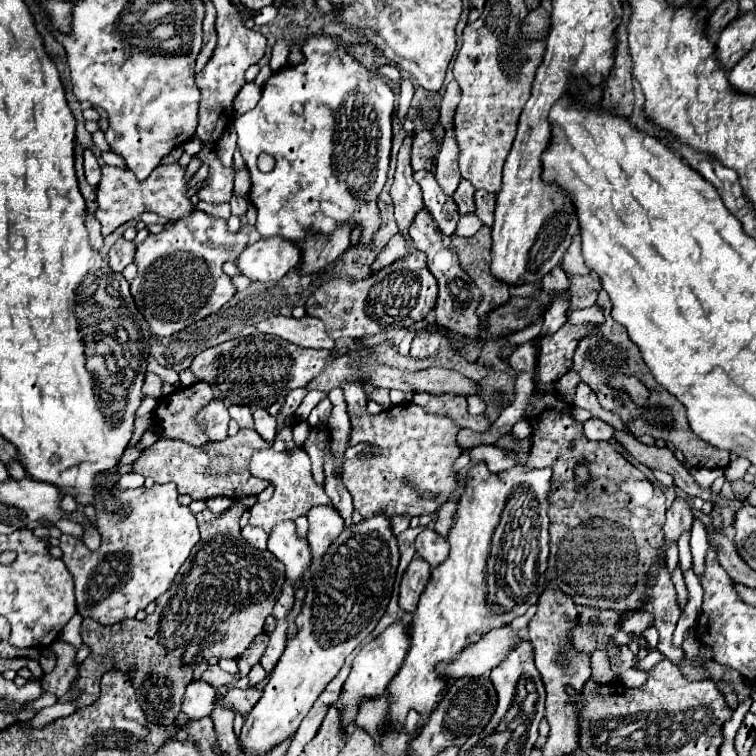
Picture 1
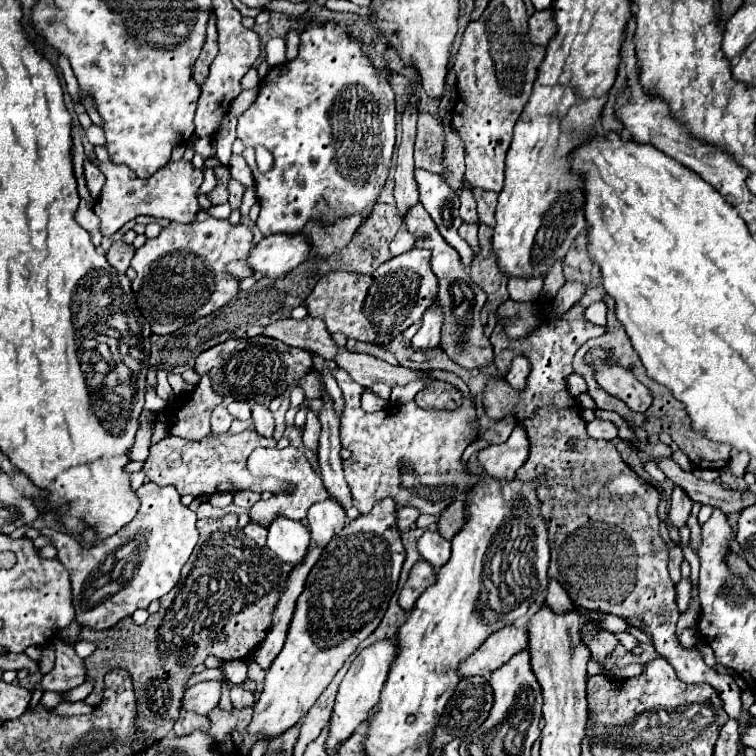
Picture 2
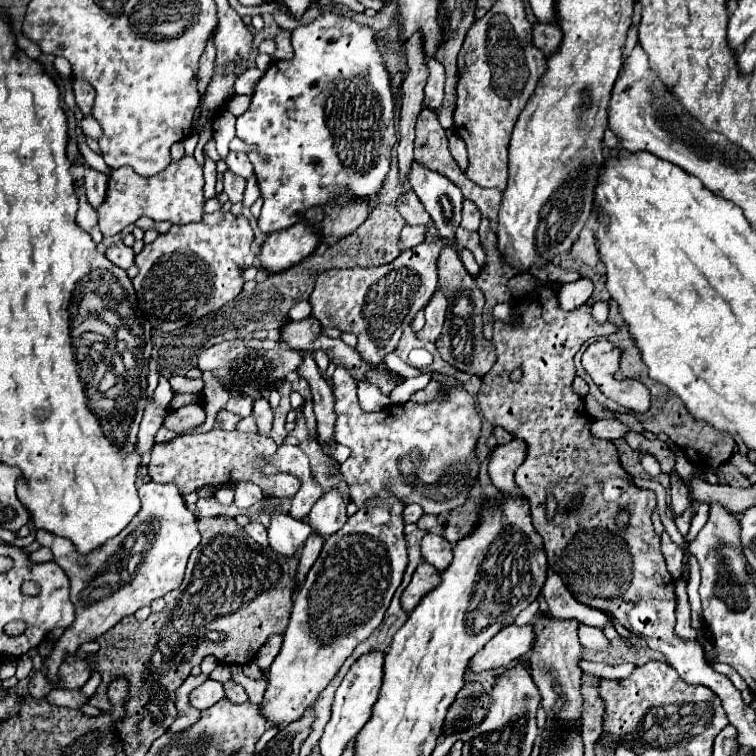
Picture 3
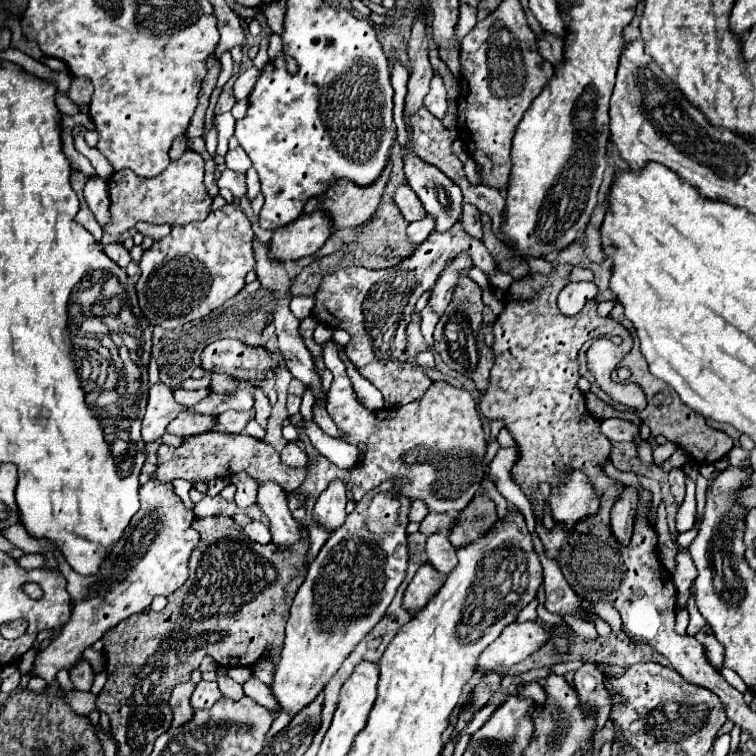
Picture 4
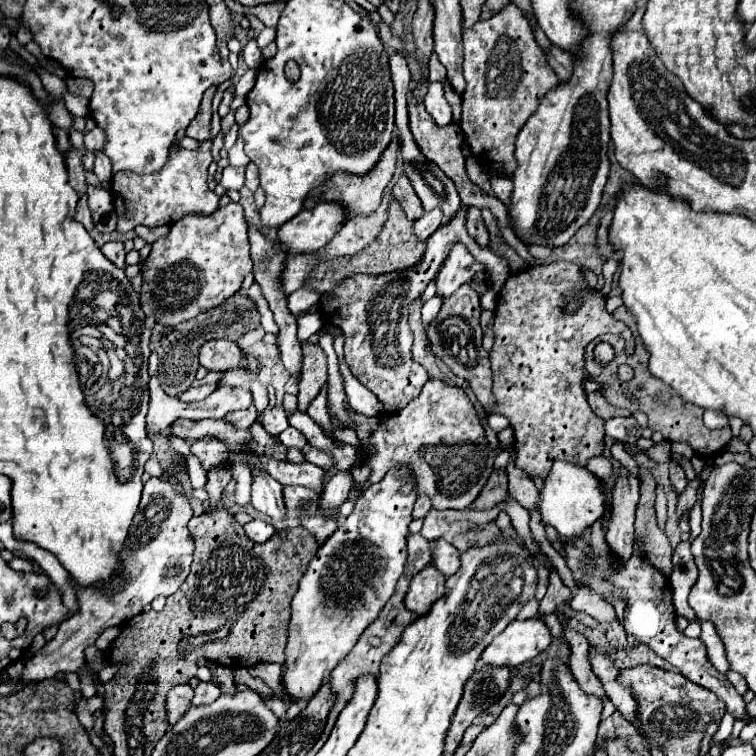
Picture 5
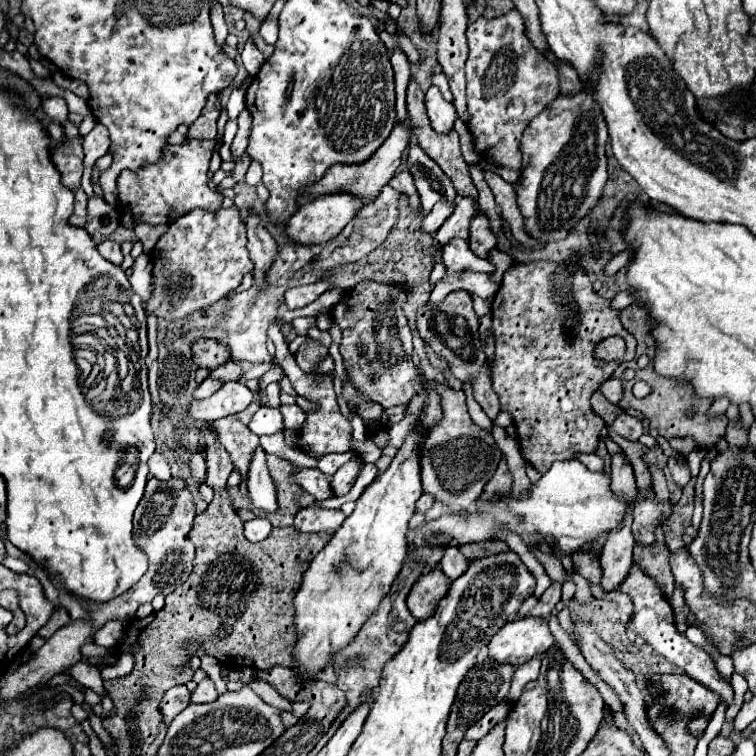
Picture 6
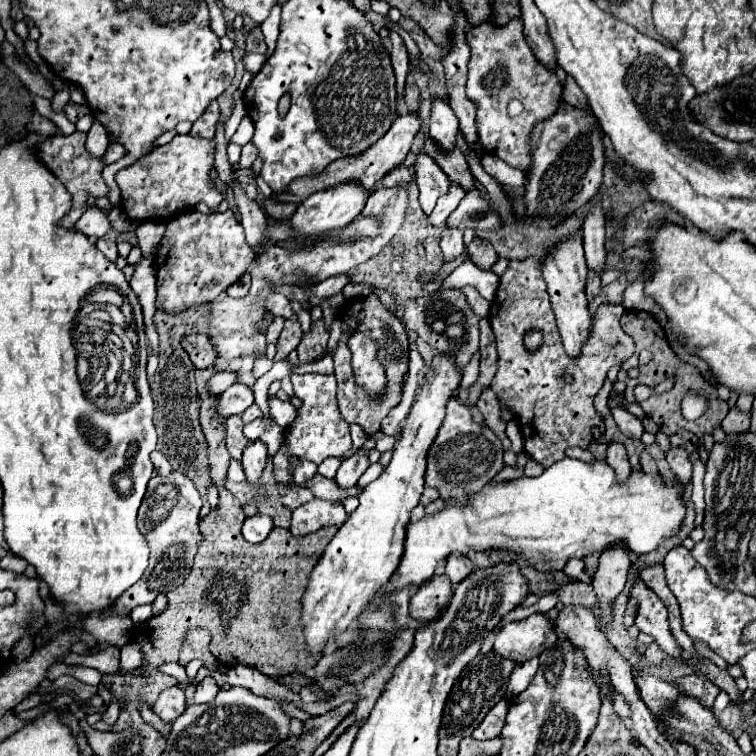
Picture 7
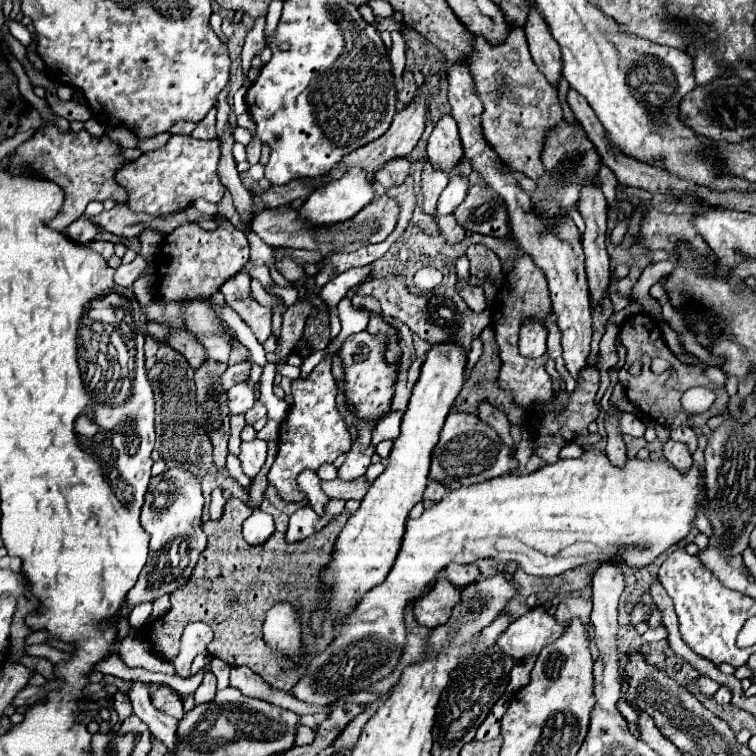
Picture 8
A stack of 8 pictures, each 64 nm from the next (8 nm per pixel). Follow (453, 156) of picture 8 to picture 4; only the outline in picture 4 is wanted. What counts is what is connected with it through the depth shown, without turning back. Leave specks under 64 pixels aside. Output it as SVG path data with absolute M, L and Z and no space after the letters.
M434 74L430 80L430 92L424 98L424 106L436 116L442 118L446 112L446 88L440 74Z

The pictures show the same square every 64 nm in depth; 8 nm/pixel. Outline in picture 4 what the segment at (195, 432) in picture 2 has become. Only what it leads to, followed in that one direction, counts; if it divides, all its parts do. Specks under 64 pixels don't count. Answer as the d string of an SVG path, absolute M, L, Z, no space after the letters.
M210 374L210 386L208 390L214 394L232 394L234 390L238 390L240 384L236 384L236 380L228 380L228 376L216 376Z

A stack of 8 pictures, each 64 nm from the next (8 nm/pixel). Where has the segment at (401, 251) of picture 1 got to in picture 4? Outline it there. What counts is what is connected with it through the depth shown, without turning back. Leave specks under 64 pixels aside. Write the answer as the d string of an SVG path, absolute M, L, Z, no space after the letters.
M426 216L426 218L420 220L420 222L412 222L412 224L408 226L408 230L406 230L408 240L410 240L412 244L422 244L422 242L430 236L432 228L434 228L432 216Z

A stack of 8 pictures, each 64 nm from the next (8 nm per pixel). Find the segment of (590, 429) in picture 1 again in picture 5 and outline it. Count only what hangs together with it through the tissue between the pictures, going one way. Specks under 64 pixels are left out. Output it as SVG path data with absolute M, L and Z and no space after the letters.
M632 416L630 418L610 418L606 420L604 430L606 430L606 436L622 444L636 444L636 440L642 436L642 428Z

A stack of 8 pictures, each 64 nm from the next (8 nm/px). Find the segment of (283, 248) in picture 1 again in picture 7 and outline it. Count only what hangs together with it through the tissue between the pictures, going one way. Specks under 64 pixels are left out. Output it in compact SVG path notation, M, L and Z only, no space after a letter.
M346 182L344 186L334 186L330 190L322 190L322 192L316 192L312 194L310 198L306 198L294 212L292 220L290 220L290 226L292 230L296 230L298 234L302 236L322 236L324 232L330 234L330 232L336 232L336 230L342 230L346 224L354 222L356 216L362 212L364 204L366 204L366 198L368 198L368 192L364 188L360 188L356 182Z

